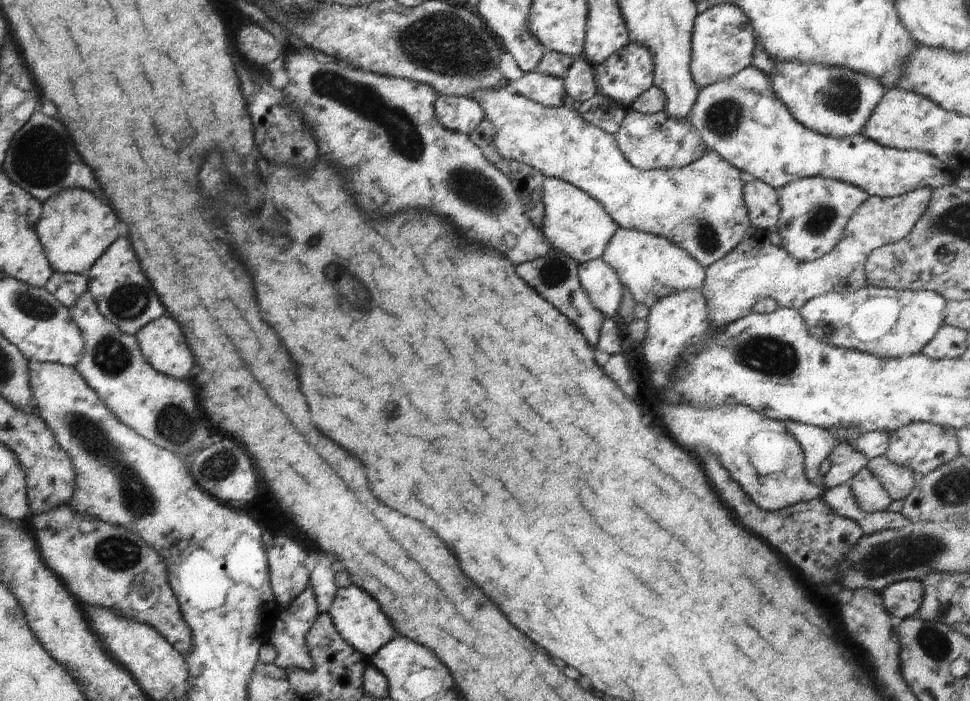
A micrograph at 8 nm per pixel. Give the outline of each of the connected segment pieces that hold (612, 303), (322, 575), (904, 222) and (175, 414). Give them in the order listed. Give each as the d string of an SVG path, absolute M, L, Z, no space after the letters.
M599 258L579 263L576 273L591 304L604 317L613 318L619 308L624 287L615 271Z
M318 551L317 554L314 553L314 555L315 558L317 558L317 562L309 575L308 586L313 589L318 612L325 613L337 590L333 581L334 572L329 570L327 554L321 554L321 552Z
M915 189L896 197L867 197L844 226L841 238L823 256L798 262L780 246L771 245L765 233L755 240L743 240L723 258L705 267L700 293L704 298L706 319L715 327L724 327L751 313L756 300L772 298L779 306L798 309L809 299L828 292L855 292L866 286L864 264L867 255L877 247L908 235L915 221L926 209L930 190Z
M89 291L82 292L82 295L75 299L74 305L69 307L68 311L69 320L75 323L83 339L82 356L72 366L79 373L79 376L119 422L155 446L168 450L171 454L187 461L194 455L195 451L200 449L201 442L211 434L211 422L203 416L201 408L197 406L197 398L195 398L193 388L181 380L153 370L147 361L143 360L135 337L122 333L114 324L105 320L97 310Z

